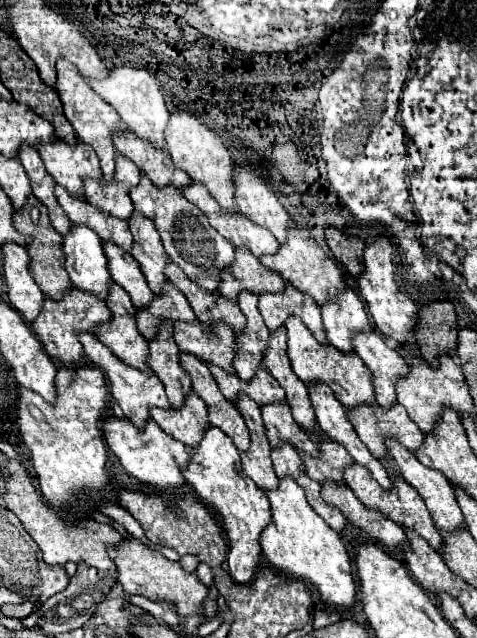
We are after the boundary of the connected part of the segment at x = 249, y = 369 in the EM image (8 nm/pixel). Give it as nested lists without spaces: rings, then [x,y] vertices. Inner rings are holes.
[[[241,292],[237,304],[247,316],[247,334],[237,336],[237,342],[241,342],[241,354],[237,354],[237,376],[245,382],[251,382],[259,366],[263,364],[271,332],[257,310],[257,296],[253,296],[251,292]]]

